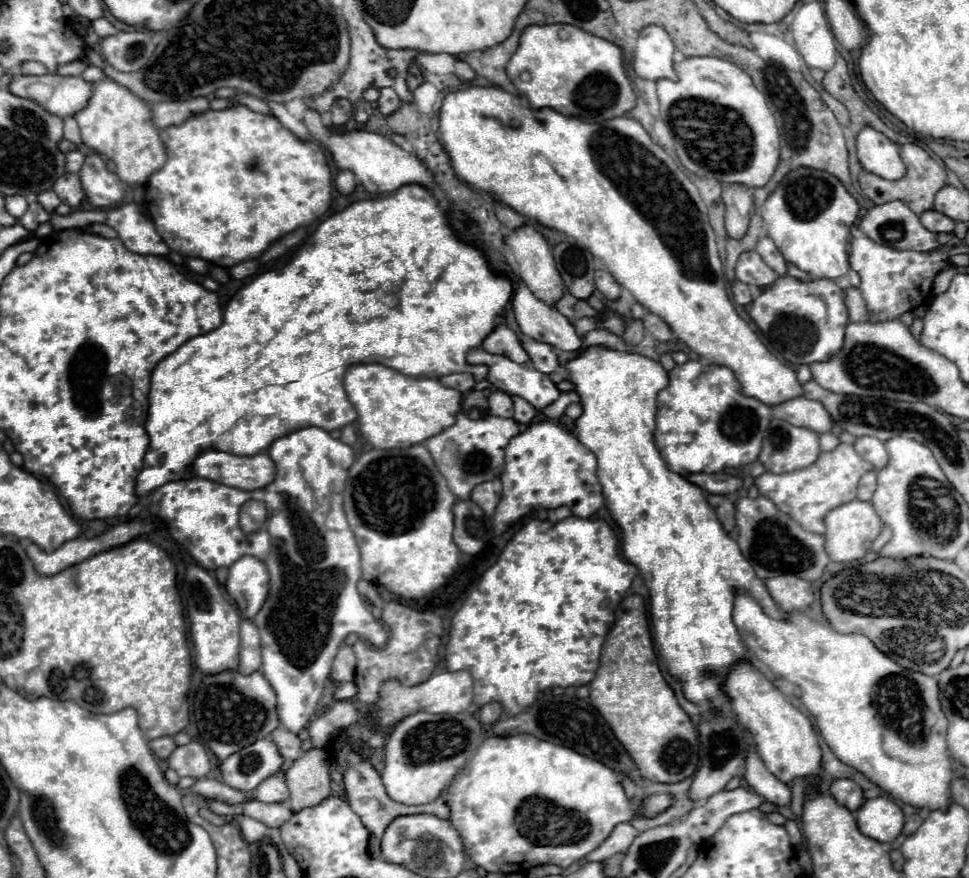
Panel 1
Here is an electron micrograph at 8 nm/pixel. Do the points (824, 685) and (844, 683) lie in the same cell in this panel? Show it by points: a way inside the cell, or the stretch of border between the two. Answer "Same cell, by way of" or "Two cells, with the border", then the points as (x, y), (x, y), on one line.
Same cell, by way of (833, 688)

